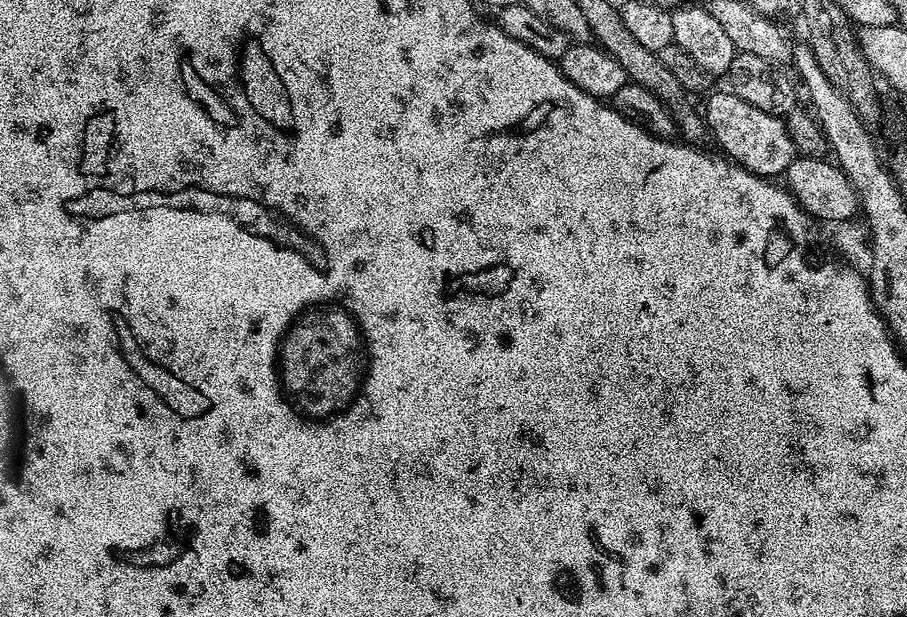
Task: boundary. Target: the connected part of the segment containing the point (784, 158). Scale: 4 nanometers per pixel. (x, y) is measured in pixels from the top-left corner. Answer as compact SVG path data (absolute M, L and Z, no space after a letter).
M717 90L702 105L702 115L710 136L720 143L725 157L733 164L739 164L747 172L765 178L776 178L776 175L787 173L797 155L796 147L790 142L788 128L779 116L766 114L766 110L758 110L758 106L750 106L750 102L742 102L742 98L734 98L734 94Z

